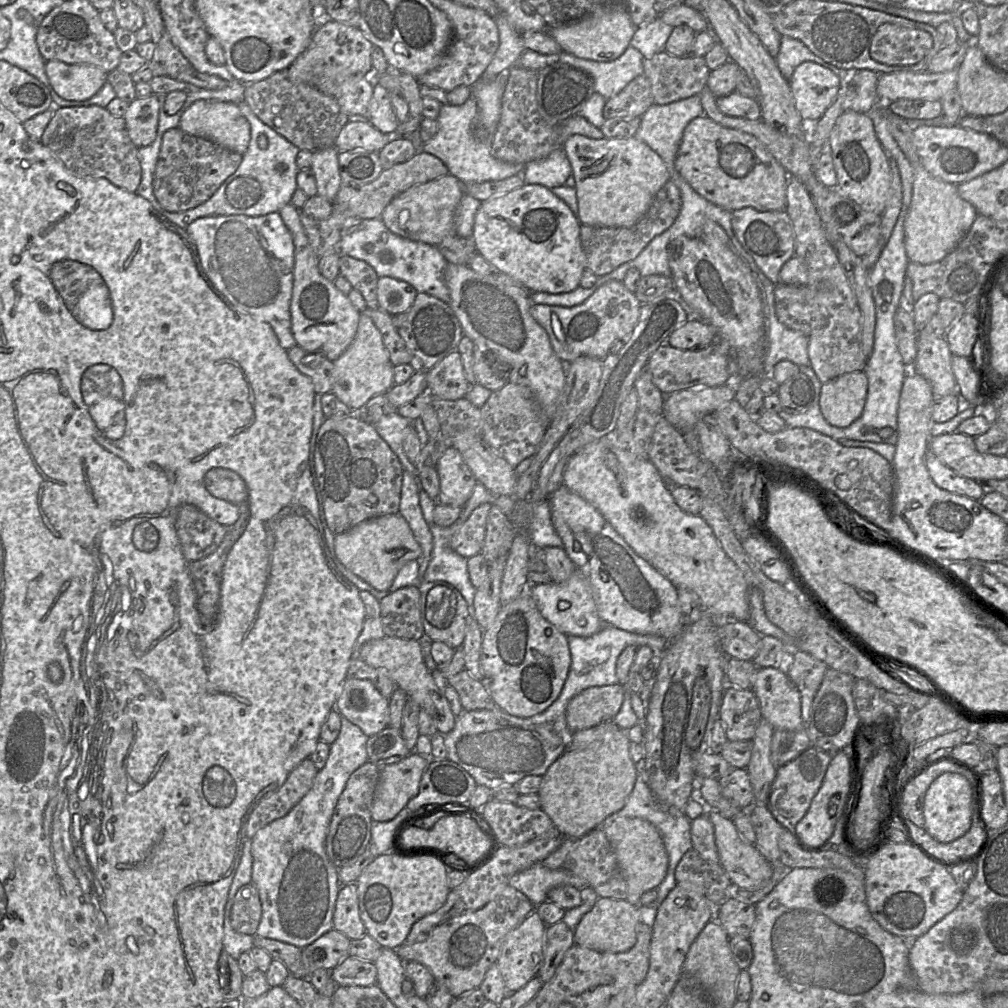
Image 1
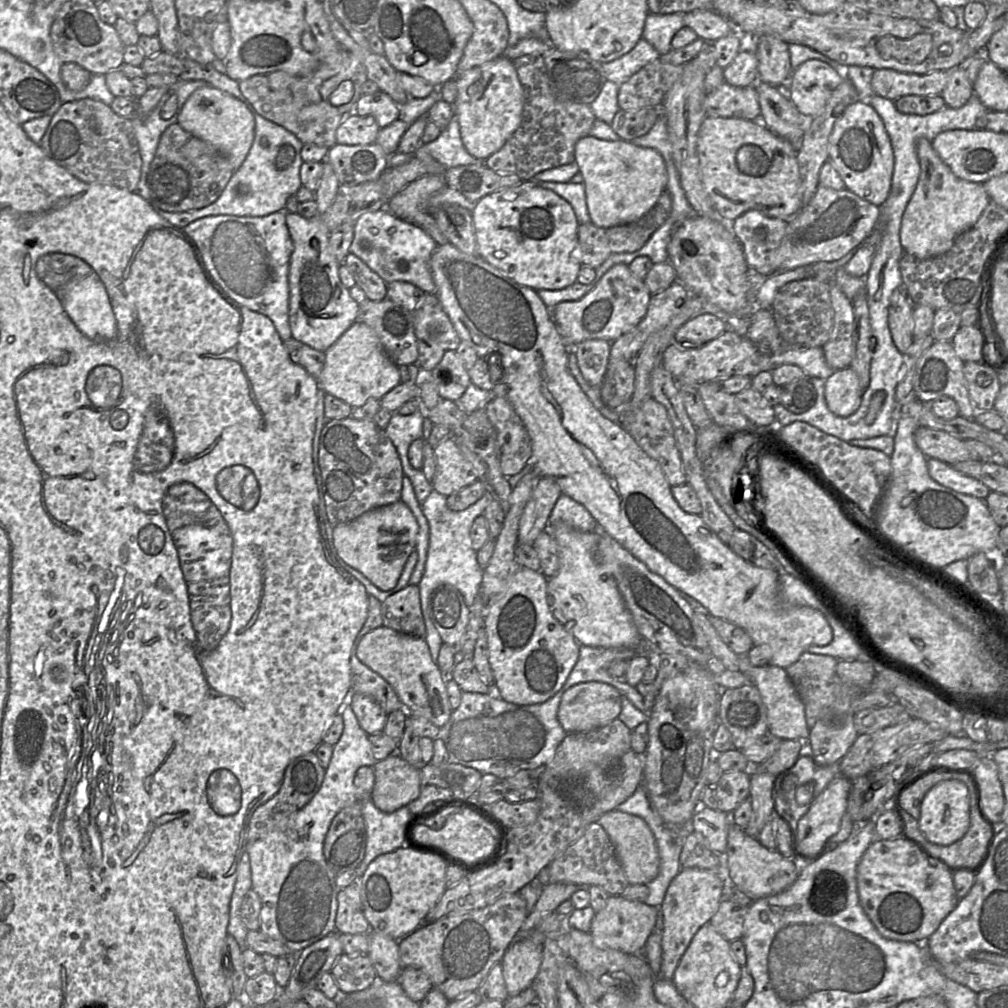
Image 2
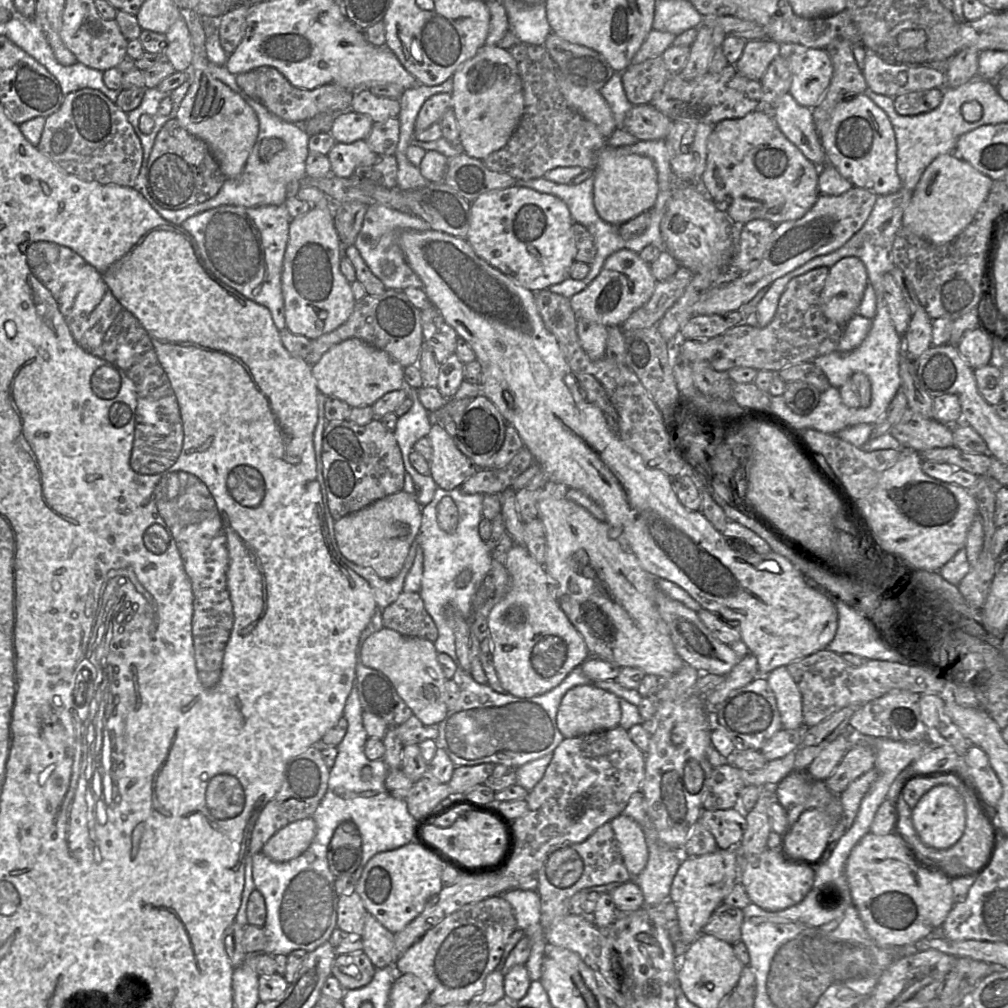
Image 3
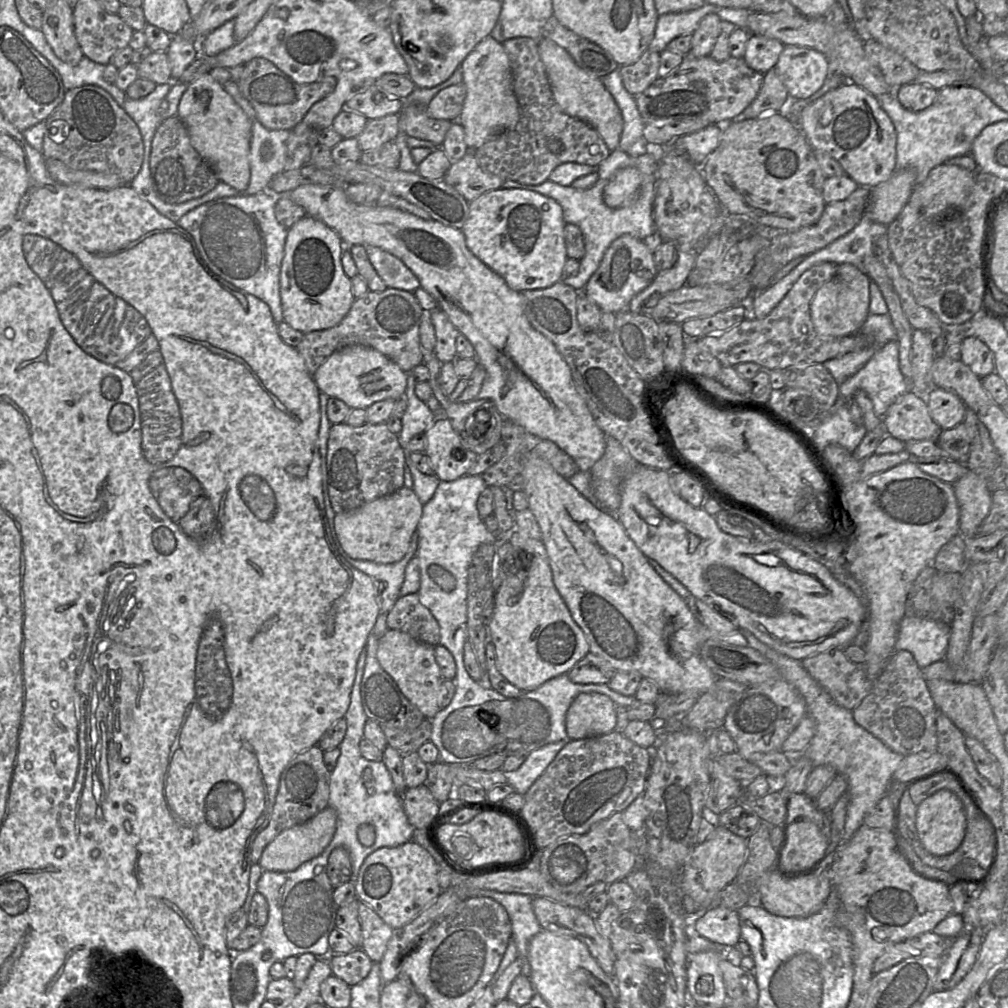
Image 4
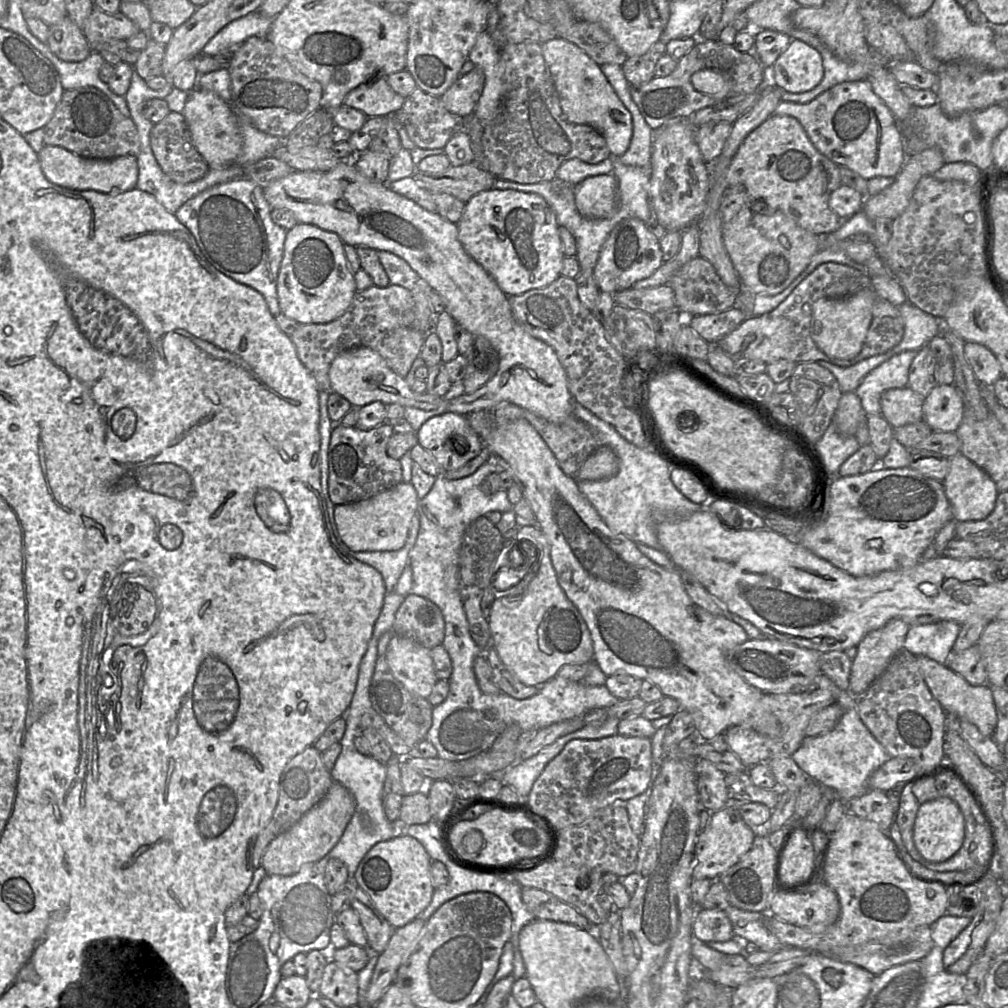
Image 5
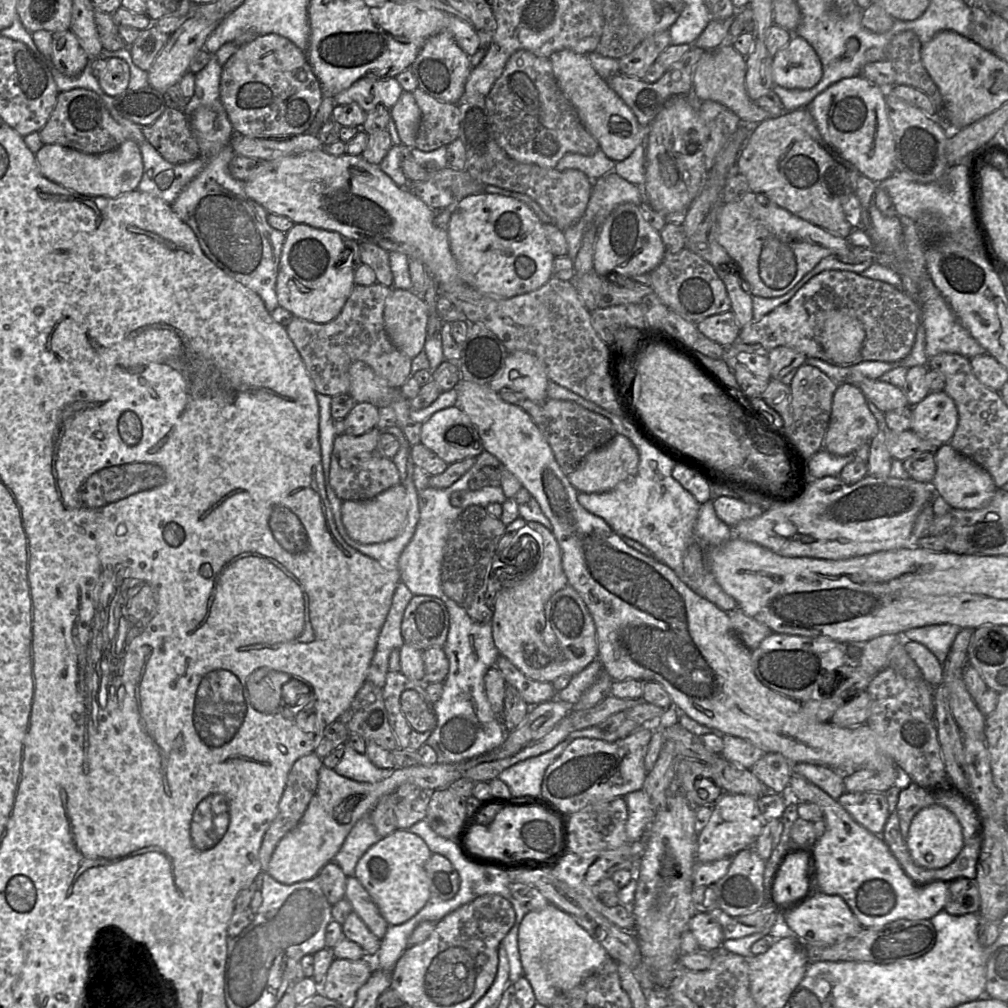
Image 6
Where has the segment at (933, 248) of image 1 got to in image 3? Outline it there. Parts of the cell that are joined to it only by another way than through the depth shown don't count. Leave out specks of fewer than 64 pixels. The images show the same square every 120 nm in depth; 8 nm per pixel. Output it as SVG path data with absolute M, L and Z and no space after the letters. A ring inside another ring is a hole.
M942 154L934 159L922 174L904 212L902 226L934 244L948 243L972 222L992 185L993 180L967 162L955 158L952 154Z

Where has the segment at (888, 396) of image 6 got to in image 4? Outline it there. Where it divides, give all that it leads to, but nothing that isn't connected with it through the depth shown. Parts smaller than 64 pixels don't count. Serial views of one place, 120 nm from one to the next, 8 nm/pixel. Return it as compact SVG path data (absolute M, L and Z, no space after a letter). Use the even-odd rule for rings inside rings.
M912 390L889 407L882 422L886 433L902 442L938 439L942 431L929 413L926 396Z

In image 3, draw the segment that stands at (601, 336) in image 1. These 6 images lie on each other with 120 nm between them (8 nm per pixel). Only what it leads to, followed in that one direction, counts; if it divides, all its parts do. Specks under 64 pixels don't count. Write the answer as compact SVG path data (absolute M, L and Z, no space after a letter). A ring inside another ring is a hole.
M621 249L607 258L599 275L580 293L570 298L571 306L578 318L584 318L606 327L621 326L631 314L642 307L653 295L656 280L653 277L650 264L644 262L639 254Z

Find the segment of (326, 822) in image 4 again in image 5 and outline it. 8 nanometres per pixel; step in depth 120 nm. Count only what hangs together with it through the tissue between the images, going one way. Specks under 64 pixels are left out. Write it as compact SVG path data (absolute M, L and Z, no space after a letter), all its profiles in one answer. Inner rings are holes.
M333 780L324 798L268 845L261 862L267 875L290 876L296 874L304 864L322 859L340 840L355 809L356 802L351 792Z

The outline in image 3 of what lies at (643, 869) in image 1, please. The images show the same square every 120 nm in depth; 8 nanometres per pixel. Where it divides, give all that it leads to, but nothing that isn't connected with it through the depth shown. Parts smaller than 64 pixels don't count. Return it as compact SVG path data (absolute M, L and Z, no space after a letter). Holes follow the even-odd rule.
M623 814L610 821L624 864L632 877L645 868L649 852L641 826Z

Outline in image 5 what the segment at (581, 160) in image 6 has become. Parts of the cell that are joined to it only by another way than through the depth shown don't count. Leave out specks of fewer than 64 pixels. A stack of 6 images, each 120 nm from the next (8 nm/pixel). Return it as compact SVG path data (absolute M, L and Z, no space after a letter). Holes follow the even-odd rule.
M609 157L594 165L580 159L571 159L561 164L556 173L556 178L576 186L589 177L612 174L614 159L616 158Z

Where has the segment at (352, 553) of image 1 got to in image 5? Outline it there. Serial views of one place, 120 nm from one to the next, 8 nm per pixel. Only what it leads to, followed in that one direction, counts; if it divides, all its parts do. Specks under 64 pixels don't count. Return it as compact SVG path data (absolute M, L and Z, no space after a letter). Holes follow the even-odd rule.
M411 482L397 485L358 502L336 505L334 522L342 542L352 551L396 551L406 543L419 498Z

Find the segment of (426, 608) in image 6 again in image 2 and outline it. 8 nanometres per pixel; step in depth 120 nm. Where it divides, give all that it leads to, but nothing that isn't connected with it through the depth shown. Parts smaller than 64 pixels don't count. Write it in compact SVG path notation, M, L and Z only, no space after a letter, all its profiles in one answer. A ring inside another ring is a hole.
M407 585L381 603L383 626L398 632L425 637L426 627L418 585Z

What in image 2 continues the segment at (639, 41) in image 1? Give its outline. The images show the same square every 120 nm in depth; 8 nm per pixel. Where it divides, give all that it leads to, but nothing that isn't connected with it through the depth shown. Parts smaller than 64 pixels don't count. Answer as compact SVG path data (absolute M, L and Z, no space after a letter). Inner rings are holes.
M648 13L645 19L642 38L649 42L657 52L663 56L671 49L674 35L683 27L685 13L652 14Z

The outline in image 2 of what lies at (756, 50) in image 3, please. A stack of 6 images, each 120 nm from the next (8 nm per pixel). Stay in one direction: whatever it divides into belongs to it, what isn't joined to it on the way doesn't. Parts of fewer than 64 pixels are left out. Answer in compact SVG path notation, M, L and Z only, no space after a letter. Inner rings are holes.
M745 45L723 69L724 82L735 87L753 86L758 80L758 59L750 45Z

